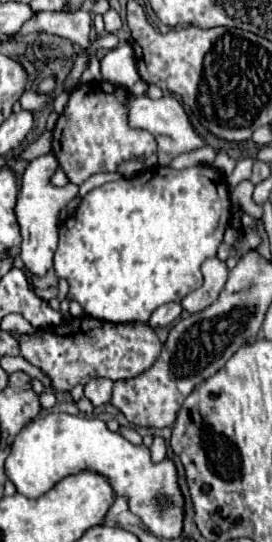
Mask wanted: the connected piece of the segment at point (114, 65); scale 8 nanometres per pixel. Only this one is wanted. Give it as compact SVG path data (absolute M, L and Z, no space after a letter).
M129 43L119 45L103 57L101 75L109 75L109 83L123 89L131 89L139 81L135 55Z

